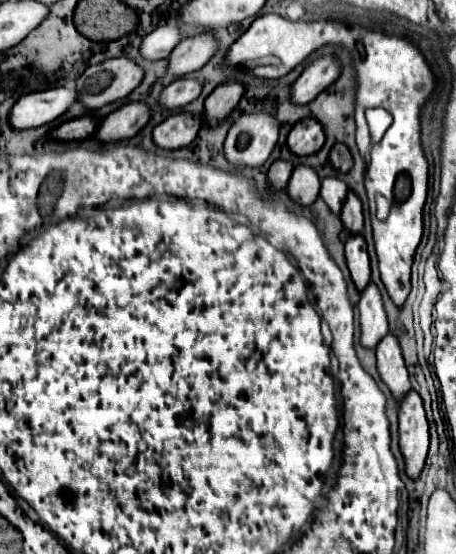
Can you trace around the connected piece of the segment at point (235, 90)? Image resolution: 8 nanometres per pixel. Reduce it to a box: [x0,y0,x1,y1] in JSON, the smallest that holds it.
[205,81,243,123]

